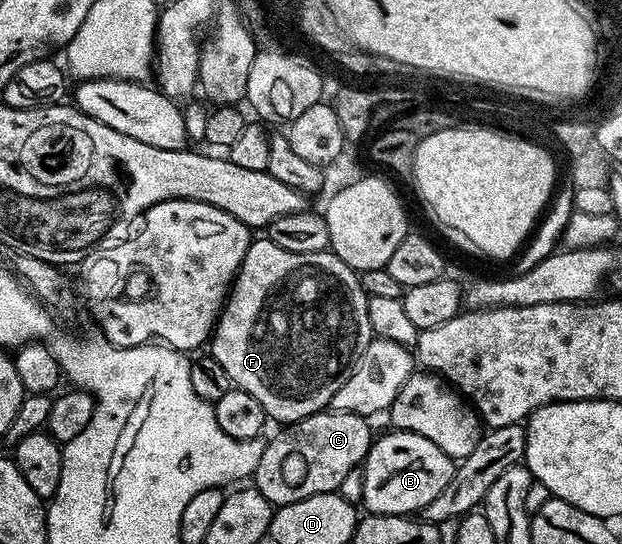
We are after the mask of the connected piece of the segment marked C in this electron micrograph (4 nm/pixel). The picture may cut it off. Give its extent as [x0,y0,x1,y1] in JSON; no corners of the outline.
[252,410,372,506]

